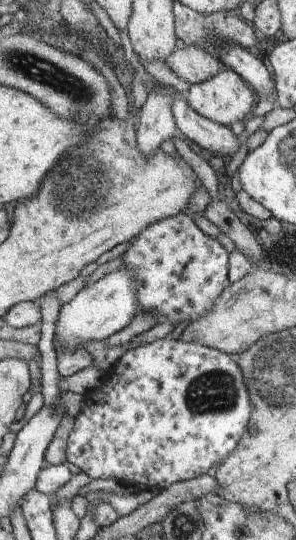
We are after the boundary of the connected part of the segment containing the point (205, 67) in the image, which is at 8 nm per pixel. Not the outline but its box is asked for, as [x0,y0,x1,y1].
[165,46,223,85]

